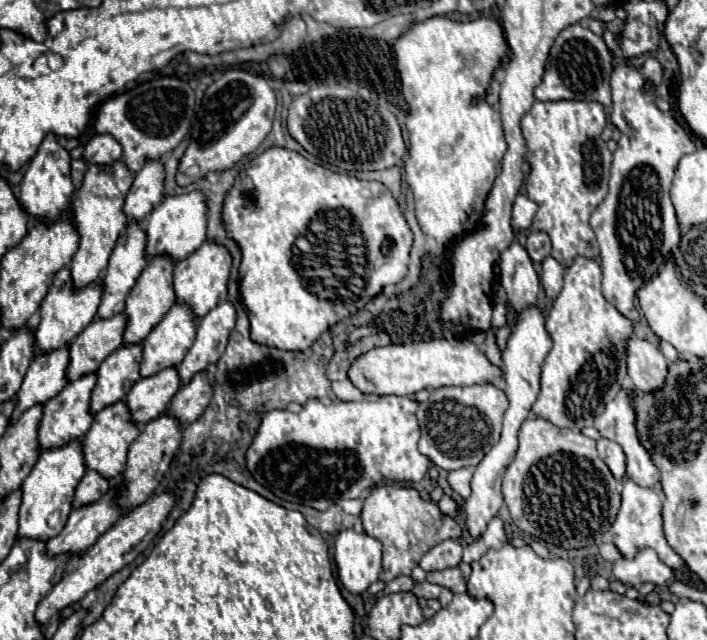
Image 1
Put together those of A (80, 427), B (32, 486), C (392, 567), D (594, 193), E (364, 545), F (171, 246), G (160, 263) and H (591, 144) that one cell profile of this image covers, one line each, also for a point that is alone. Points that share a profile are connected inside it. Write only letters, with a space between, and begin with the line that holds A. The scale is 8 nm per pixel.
A
B
C
D H
E
F
G

